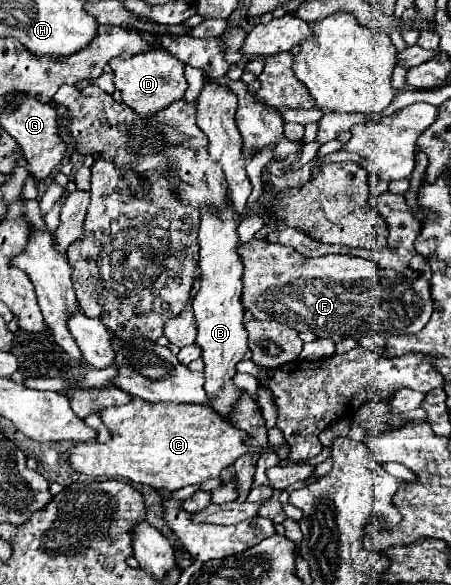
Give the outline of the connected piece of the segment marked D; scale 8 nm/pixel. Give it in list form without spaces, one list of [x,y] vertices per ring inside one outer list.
[[[122,24],[122,28],[138,32],[140,36],[146,36],[146,40],[150,40],[152,48],[138,56],[130,56],[126,60],[122,60],[122,58],[110,60],[110,68],[114,74],[114,86],[116,86],[116,90],[120,90],[122,102],[126,106],[134,108],[140,116],[152,116],[158,110],[170,106],[172,102],[176,102],[184,96],[184,92],[188,88],[188,82],[184,78],[184,64],[178,58],[170,56],[170,52],[166,52],[164,48],[158,48],[158,44],[154,44],[156,36],[152,32],[140,30],[140,28],[128,26],[128,24]]]

